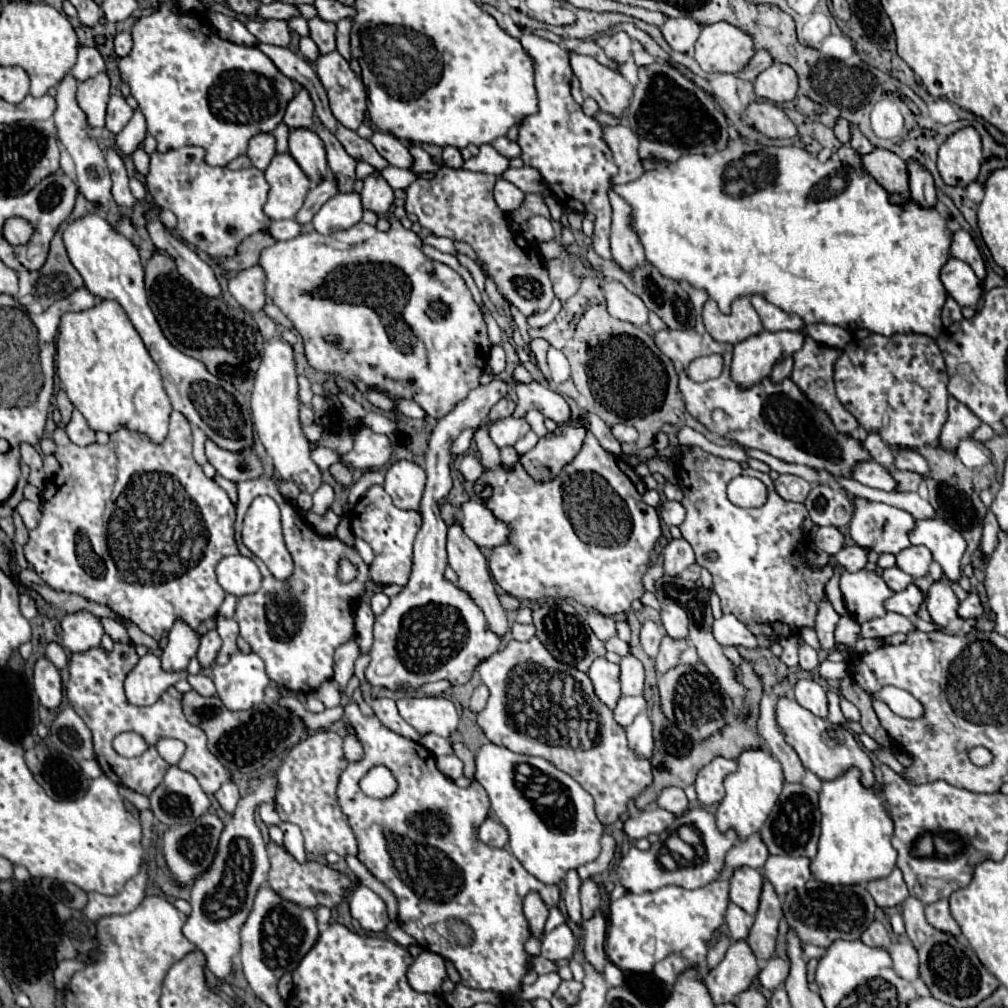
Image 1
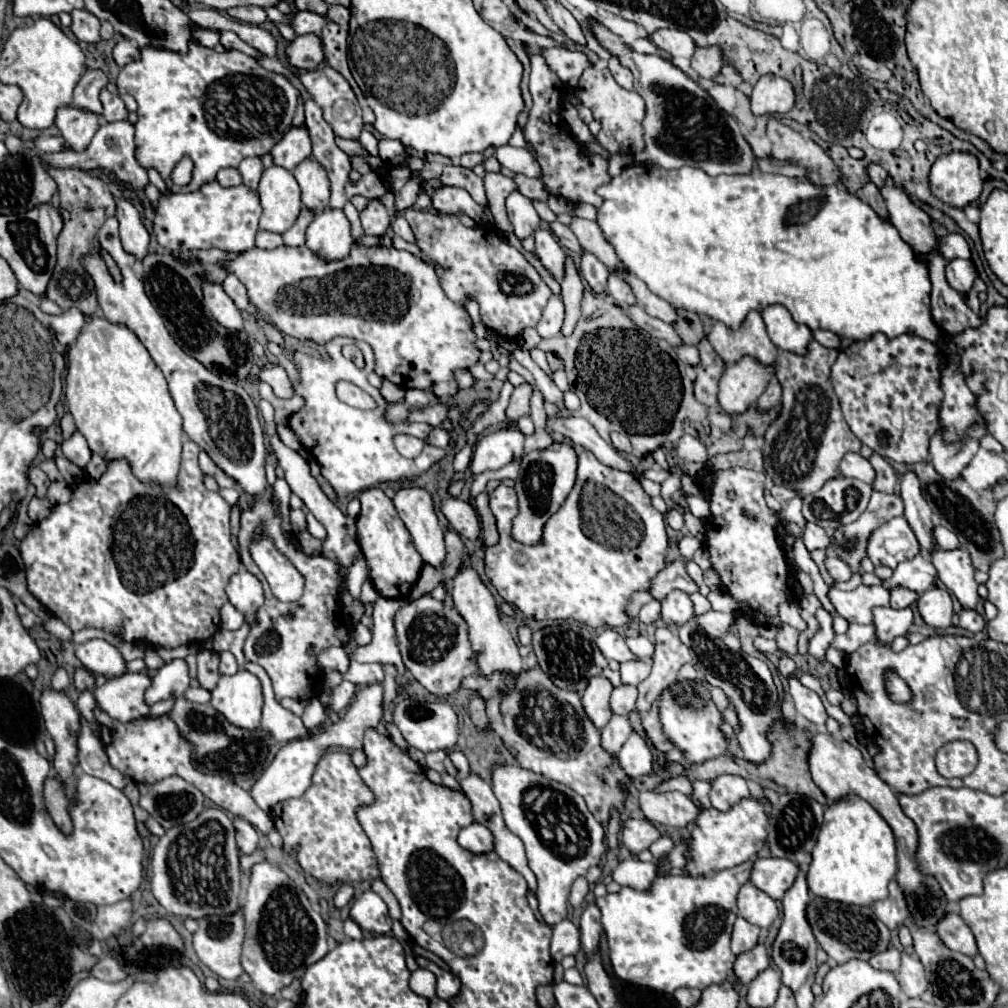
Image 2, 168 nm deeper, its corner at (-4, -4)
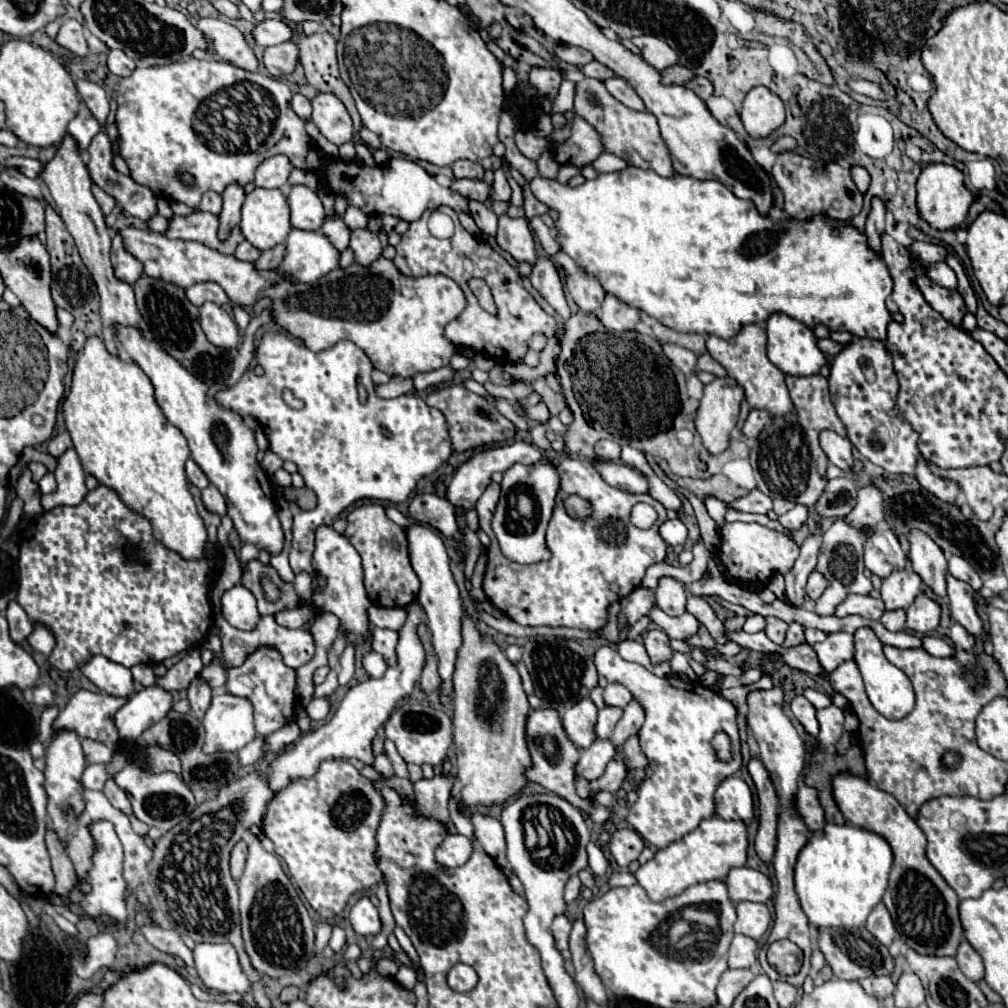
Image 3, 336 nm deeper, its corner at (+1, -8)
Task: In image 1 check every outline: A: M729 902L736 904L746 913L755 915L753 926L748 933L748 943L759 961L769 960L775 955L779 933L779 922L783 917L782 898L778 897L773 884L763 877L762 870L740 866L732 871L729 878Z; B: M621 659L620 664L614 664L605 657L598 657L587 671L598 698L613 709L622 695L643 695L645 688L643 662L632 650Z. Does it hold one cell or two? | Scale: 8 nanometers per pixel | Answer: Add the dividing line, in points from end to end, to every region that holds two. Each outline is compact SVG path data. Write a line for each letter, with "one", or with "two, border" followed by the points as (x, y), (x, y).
A: two, border (764, 878), (759, 896), (755, 914)
B: two, border (619, 664), (618, 677), (622, 694)

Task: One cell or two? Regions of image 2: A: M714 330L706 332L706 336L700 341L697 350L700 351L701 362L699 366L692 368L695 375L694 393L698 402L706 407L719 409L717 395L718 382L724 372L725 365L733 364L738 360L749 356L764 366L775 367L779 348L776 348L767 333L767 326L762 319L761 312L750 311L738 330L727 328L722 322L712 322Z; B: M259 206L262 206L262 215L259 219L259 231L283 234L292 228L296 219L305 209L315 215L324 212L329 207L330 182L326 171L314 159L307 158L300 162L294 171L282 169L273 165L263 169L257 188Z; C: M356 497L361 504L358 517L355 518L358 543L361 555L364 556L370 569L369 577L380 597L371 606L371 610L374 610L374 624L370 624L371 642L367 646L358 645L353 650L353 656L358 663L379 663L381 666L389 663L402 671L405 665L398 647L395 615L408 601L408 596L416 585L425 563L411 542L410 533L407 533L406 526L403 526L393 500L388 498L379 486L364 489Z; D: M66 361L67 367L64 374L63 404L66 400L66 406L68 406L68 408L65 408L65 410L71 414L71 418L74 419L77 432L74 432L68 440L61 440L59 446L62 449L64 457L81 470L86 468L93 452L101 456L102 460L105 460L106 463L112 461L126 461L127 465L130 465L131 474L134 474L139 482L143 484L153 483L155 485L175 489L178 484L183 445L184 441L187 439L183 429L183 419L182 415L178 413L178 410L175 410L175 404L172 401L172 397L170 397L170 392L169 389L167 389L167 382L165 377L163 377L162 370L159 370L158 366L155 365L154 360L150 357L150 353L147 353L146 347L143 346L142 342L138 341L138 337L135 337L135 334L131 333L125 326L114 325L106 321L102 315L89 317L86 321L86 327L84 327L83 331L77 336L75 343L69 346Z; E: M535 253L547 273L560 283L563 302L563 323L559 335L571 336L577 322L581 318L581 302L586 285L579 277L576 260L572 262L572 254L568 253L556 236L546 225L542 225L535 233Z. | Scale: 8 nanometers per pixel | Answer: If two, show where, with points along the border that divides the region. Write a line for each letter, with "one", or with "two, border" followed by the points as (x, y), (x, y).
A: two, border (706, 336), (708, 343), (725, 364)
B: two, border (293, 171), (294, 180), (300, 190), (300, 201), (303, 208)
C: two, border (380, 596), (402, 599), (405, 602)
D: two, border (77, 430), (85, 439), (91, 453)
E: two, border (568, 253), (564, 261), (564, 276), (559, 282)

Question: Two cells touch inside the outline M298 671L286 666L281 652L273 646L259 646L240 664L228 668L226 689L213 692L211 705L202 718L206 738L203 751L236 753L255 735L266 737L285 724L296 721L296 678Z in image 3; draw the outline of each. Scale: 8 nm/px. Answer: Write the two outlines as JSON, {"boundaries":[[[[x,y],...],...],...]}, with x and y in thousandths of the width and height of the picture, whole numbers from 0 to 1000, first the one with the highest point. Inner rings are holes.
{"boundaries":[[[[257,641],[238,659],[226,663],[224,686],[248,694],[252,702],[255,729],[262,730],[294,715],[294,673],[296,666],[284,661],[279,647],[271,641]]],[[[227,686],[211,687],[209,699],[200,712],[203,721],[204,732],[201,745],[209,747],[234,747],[243,741],[253,729],[255,729],[252,716],[252,702],[248,694],[243,691],[235,691]]]]}

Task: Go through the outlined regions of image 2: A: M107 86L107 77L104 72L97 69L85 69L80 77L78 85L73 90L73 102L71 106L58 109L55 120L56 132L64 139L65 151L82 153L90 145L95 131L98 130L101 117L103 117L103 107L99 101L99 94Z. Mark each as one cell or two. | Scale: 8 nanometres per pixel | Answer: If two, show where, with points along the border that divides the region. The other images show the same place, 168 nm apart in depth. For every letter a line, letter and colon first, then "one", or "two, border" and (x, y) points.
A: two, border (72, 105), (84, 112), (91, 112), (100, 117)

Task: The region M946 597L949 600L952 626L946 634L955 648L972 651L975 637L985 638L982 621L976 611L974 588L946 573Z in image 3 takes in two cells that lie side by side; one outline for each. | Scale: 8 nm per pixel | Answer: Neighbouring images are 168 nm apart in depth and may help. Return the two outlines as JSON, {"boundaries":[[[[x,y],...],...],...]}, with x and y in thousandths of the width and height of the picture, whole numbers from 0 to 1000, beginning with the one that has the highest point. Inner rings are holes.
{"boundaries":[[[[938,568],[938,592],[941,595],[942,612],[951,617],[966,632],[977,633],[974,616],[968,606],[966,583],[959,577]]],[[[951,617],[944,618],[944,621],[938,627],[940,633],[944,636],[943,639],[947,641],[947,643],[964,646],[967,639],[966,630],[961,629],[959,625],[955,622],[955,620],[951,619]]]]}

